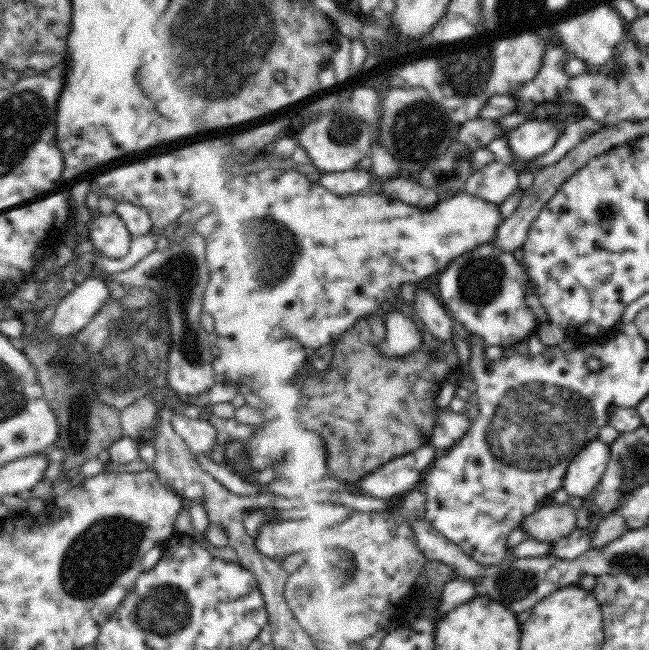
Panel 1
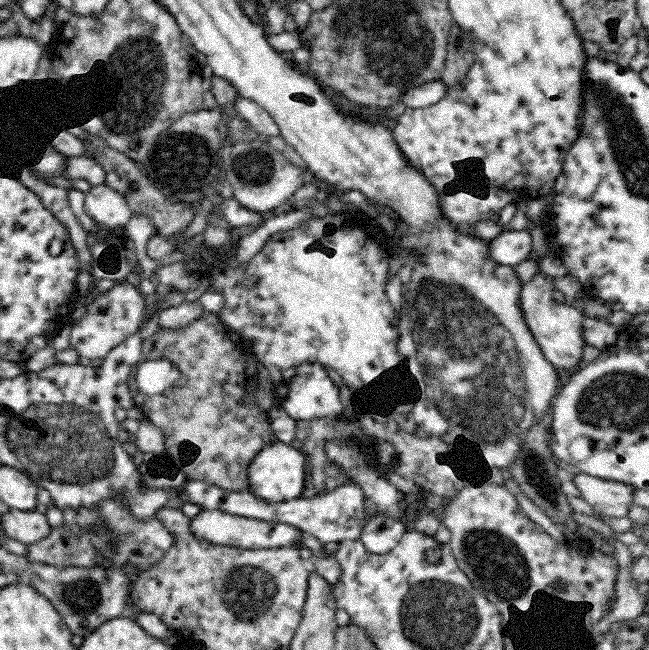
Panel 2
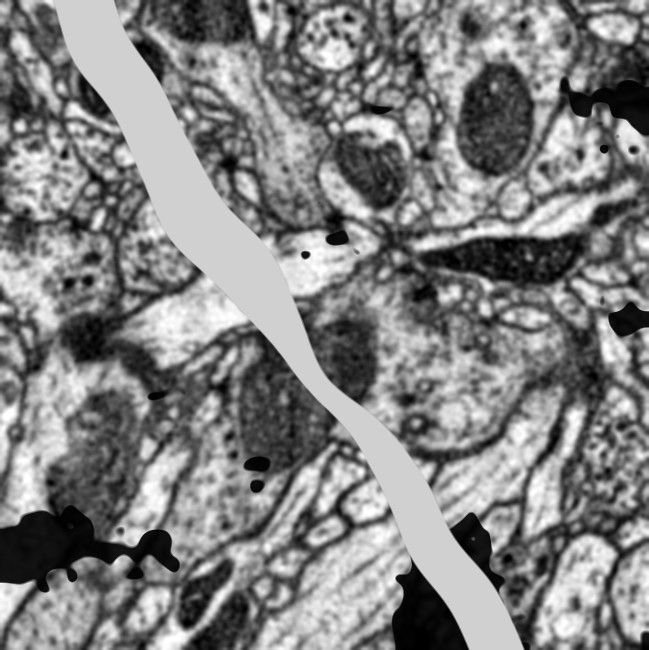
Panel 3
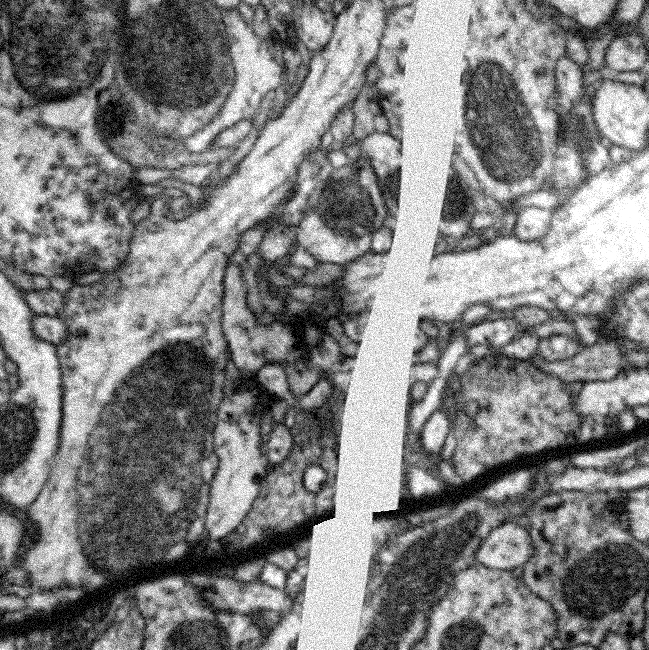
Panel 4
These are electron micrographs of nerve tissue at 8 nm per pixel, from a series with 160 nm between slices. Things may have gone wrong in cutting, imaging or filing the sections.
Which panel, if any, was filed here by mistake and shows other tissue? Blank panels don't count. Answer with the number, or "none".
none

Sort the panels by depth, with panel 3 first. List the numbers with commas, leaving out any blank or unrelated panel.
3, 4, 2, 1

